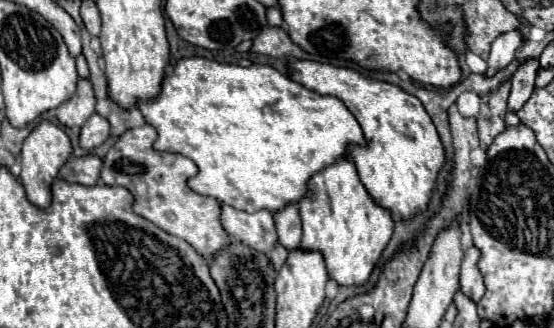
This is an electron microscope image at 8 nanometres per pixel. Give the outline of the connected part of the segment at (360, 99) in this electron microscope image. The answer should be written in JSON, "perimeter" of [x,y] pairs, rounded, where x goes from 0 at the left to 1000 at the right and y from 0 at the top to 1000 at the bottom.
{"perimeter":[[[525,186],[522,192],[522,235],[558,271],[565,271],[576,290],[597,290],[619,308],[619,320],[637,345],[644,375],[655,393],[655,412],[662,424],[662,448],[637,448],[637,497],[644,509],[648,546],[659,564],[662,588],[673,601],[673,613],[699,637],[709,662],[720,662],[727,674],[742,674],[749,655],[767,649],[771,625],[778,613],[778,595],[789,570],[792,521],[803,503],[803,454],[792,430],[792,412],[785,399],[782,369],[774,369],[774,351],[767,345],[760,308],[753,296],[724,277],[713,259],[691,253],[691,247],[666,247],[641,210],[626,204],[601,204],[594,192],[572,192],[572,186]]]}

